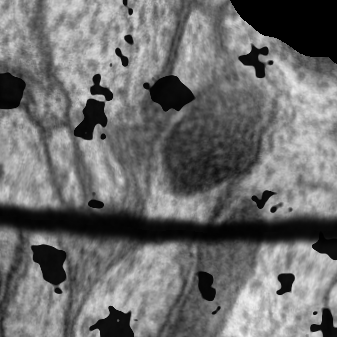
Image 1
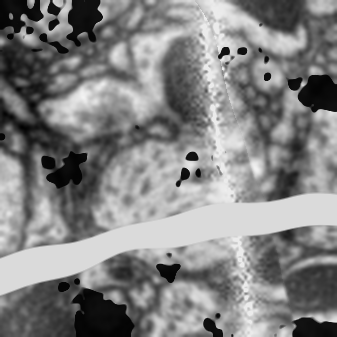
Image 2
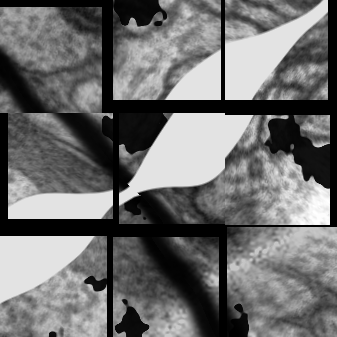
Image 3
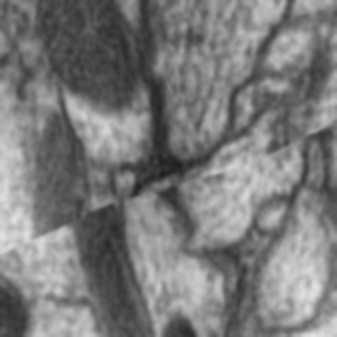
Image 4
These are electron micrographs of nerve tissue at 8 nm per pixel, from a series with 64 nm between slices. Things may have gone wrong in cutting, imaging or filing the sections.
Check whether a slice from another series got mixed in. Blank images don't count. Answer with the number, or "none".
2

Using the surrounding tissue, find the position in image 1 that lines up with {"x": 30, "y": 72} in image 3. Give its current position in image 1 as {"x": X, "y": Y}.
{"x": 70, "y": 284}

